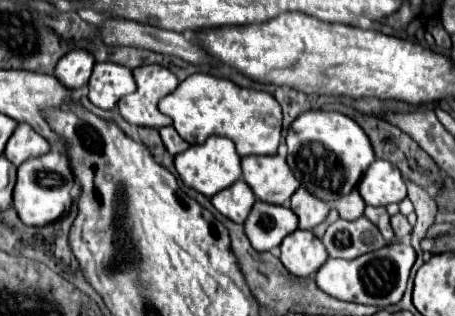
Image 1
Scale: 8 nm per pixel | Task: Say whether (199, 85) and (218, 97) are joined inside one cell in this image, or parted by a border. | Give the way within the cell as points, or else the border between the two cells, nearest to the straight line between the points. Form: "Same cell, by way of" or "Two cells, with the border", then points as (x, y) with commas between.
Same cell, by way of (216, 93)

